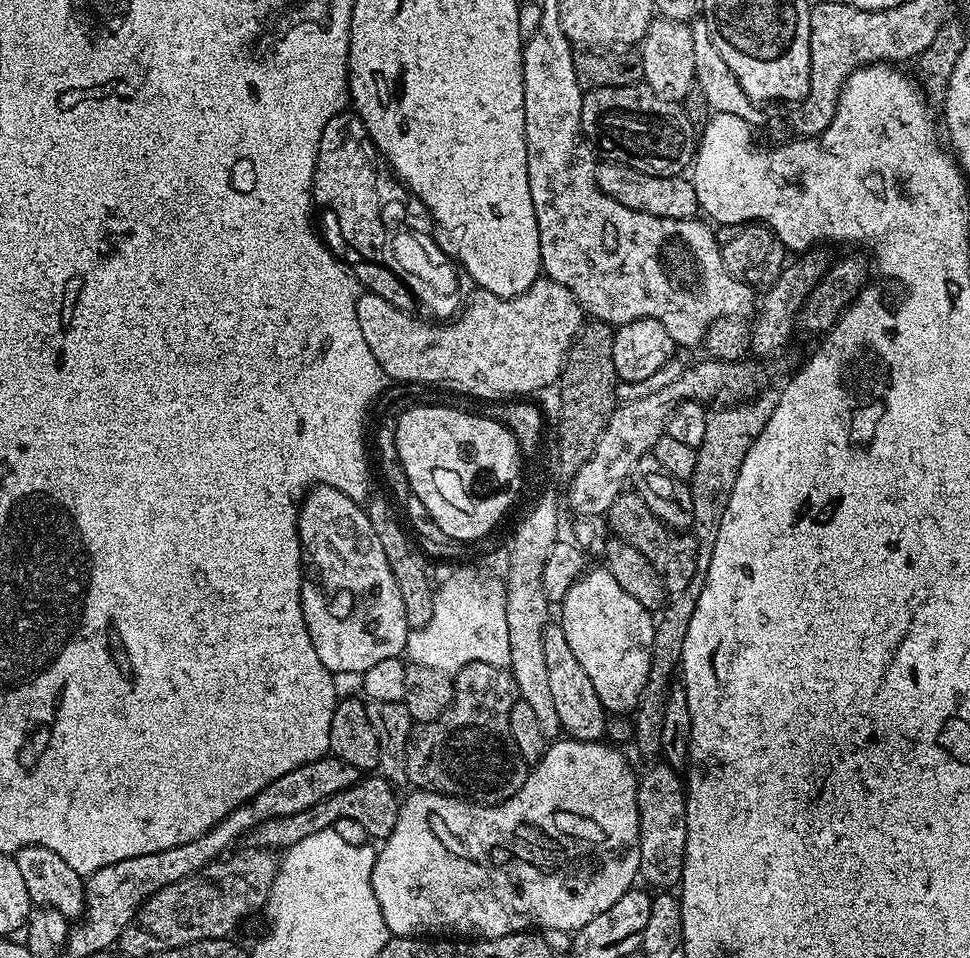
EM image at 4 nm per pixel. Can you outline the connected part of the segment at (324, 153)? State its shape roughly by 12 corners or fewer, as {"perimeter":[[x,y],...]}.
{"perimeter":[[355,111],[326,122],[312,198],[347,262],[393,175]]}

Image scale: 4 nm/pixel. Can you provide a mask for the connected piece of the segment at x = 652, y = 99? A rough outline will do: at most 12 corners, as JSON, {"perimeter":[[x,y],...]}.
{"perimeter":[[643,82],[590,90],[584,139],[655,176],[693,163],[683,103]]}

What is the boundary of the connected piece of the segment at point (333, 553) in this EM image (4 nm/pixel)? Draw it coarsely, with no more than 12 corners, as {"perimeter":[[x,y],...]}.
{"perimeter":[[301,499],[302,614],[322,666],[400,656],[402,593],[367,511]]}

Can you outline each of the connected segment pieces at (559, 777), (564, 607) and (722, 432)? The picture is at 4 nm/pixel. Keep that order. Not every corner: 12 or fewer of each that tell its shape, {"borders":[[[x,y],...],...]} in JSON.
{"borders":[[[553,739],[518,794],[409,791],[393,937],[574,934],[640,876],[638,776]],[[585,571],[558,623],[604,709],[628,714],[656,626],[607,571]],[[717,408],[690,481],[697,553],[714,550],[757,433],[746,409]]]}

